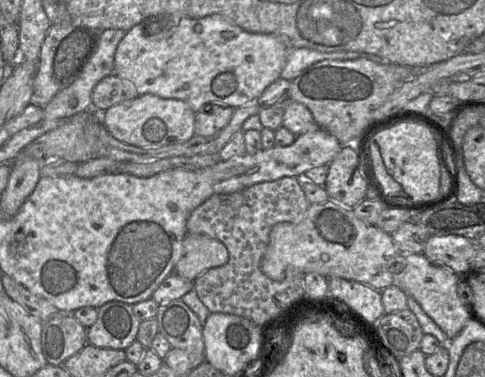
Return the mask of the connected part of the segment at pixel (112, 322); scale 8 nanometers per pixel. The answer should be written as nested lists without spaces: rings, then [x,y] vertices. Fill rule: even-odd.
[[[108,302],[98,309],[95,323],[87,329],[88,343],[99,348],[125,350],[136,340],[140,322],[132,305]]]

